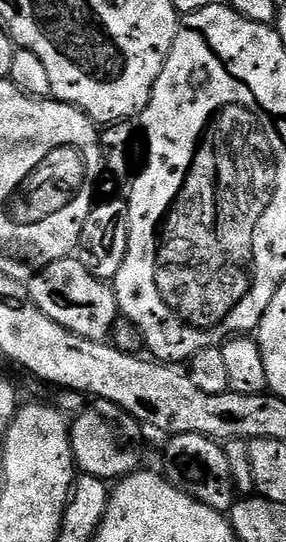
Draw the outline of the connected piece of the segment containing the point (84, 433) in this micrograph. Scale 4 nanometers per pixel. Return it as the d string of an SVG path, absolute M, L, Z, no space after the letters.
M103 400L95 403L96 410L85 409L77 414L70 426L72 436L72 459L83 473L90 476L98 476L105 480L119 480L127 474L135 474L140 462L140 430L141 423L137 422L127 410L115 406L113 402Z

